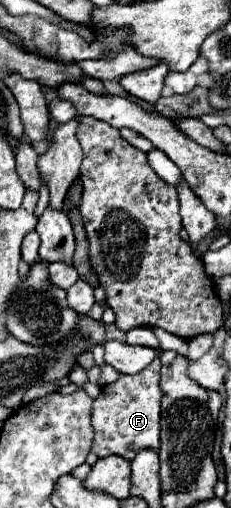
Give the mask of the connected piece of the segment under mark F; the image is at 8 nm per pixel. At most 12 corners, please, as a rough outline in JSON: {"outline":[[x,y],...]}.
{"outline":[[160,361],[104,385],[98,457],[158,451]]}

